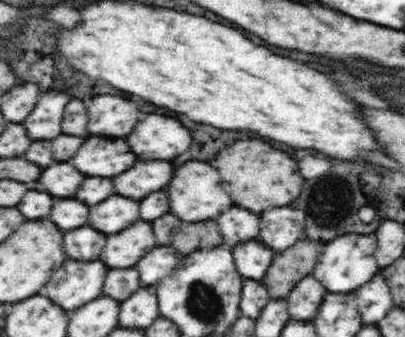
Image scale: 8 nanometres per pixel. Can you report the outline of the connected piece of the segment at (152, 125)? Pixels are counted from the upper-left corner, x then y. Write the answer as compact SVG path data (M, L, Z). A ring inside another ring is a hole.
M149 114L127 136L127 144L139 160L173 160L189 150L191 132L175 118Z

